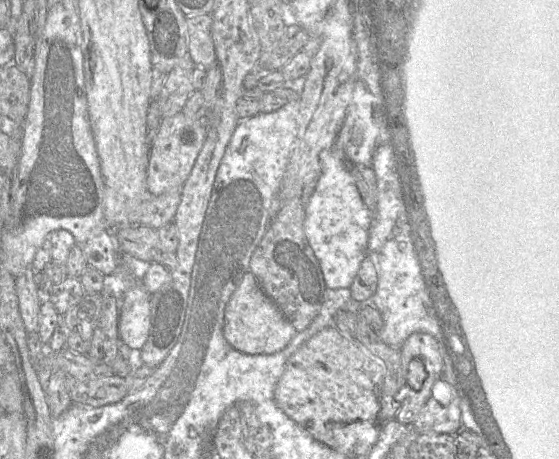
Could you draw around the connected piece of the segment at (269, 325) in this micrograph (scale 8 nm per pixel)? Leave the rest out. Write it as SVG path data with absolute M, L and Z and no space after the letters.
M247 272L225 308L224 337L237 351L249 355L270 355L283 350L297 331L283 312L261 288L252 272Z

